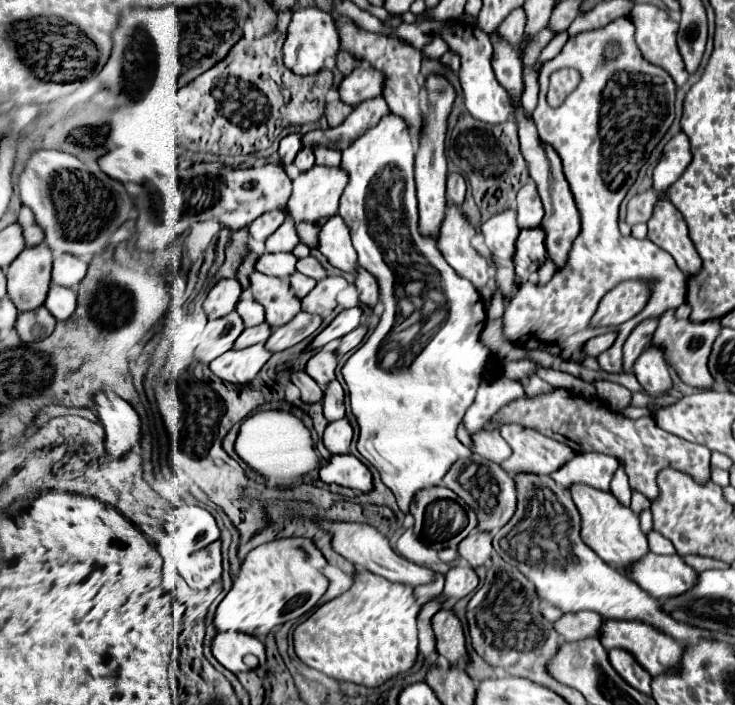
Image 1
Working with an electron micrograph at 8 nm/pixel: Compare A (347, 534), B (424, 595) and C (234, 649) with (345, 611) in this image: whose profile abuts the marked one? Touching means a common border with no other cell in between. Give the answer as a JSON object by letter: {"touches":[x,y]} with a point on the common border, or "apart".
{"A":{"touches":[385,577]},"B":{"touches":[415,597]},"C":"apart"}

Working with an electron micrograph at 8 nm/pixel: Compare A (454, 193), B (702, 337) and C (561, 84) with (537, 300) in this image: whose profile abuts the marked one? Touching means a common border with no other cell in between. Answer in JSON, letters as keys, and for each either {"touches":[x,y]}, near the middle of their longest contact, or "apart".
{"A":"apart","B":{"touches":[664,310]},"C":{"touches":[569,93]}}

